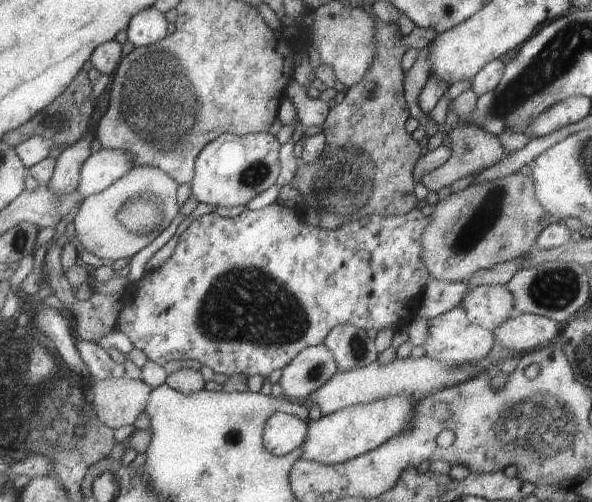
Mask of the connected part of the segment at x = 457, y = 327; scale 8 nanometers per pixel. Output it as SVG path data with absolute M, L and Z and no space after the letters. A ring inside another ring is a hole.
M462 303L429 320L427 325L429 335L423 345L426 350L425 356L439 360L441 364L445 364L448 368L458 368L458 365L482 360L489 355L496 342L492 331L471 323L467 319Z

